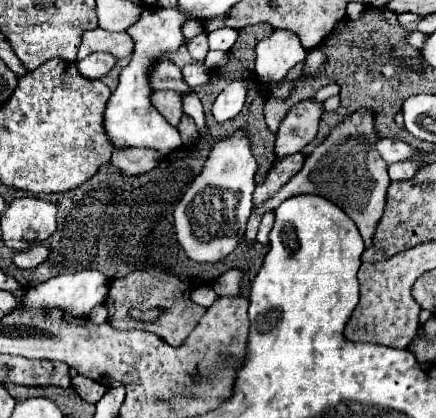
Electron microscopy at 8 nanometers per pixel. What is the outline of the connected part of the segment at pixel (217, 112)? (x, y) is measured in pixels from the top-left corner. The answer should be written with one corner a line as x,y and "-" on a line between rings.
235,81
235,83
229,83
225,87
225,91
219,93
219,97
215,99
213,103
213,115
215,115
215,121
227,121
227,119
233,119
243,103
245,103
245,95
247,95
247,85
243,81

